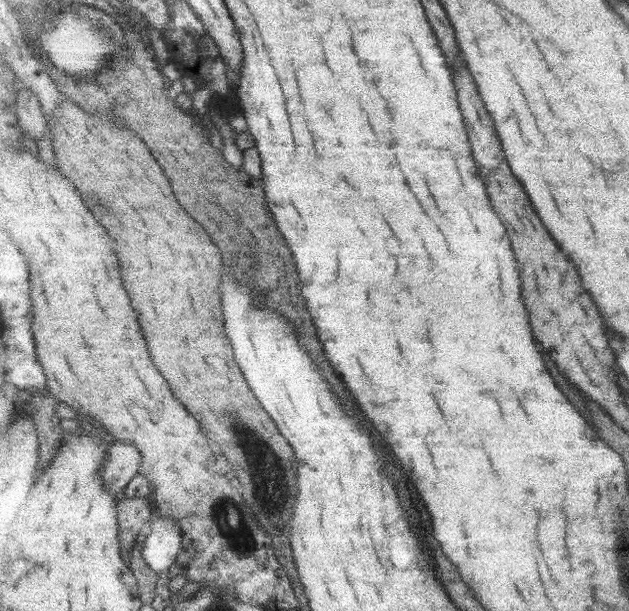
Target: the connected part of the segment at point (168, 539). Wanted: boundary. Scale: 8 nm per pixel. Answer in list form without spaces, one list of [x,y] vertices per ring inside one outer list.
[[[156,513],[156,517],[147,529],[147,538],[142,547],[142,558],[153,571],[161,576],[177,563],[177,554],[181,551],[182,545],[182,531],[179,524],[170,517],[162,517]]]

